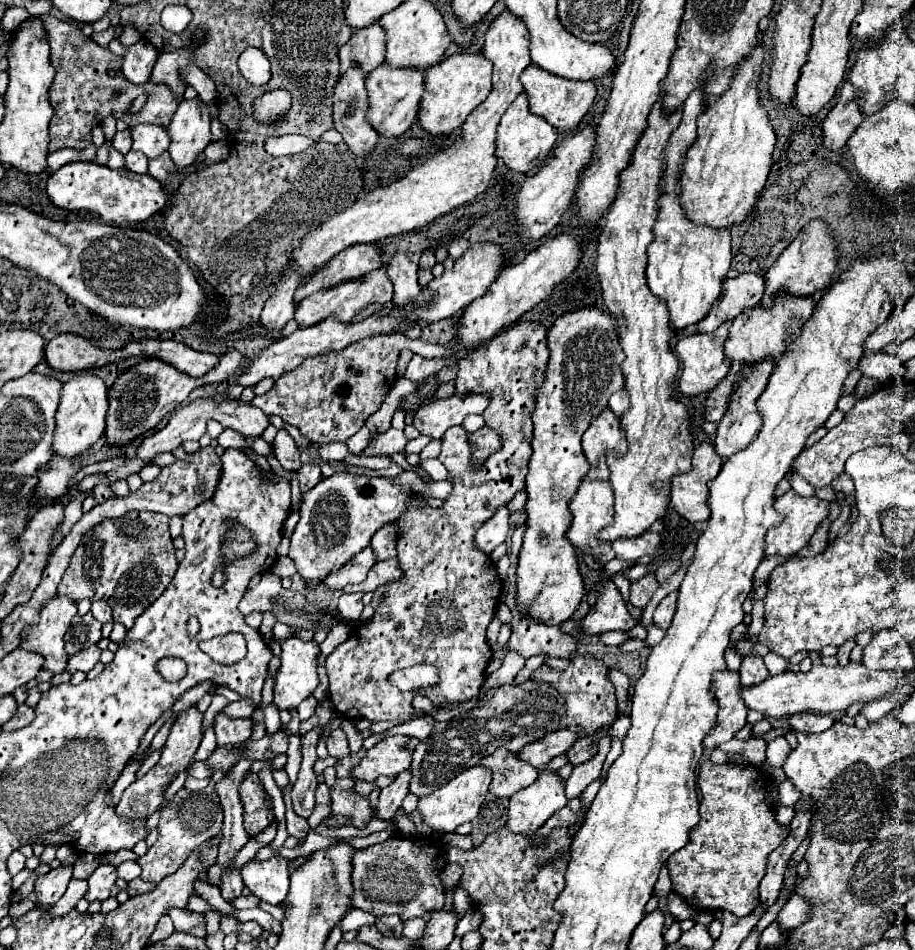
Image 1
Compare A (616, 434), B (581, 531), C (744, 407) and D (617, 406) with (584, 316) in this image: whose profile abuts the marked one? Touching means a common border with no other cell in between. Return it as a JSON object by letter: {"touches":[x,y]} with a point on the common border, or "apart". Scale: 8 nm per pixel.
{"A":{"touches":[583,434]},"B":{"touches":[572,518]},"C":"apart","D":{"touches":[612,394]}}

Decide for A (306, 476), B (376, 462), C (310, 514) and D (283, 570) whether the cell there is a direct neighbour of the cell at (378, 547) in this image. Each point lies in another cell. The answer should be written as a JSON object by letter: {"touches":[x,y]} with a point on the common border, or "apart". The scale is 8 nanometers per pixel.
{"A":"apart","B":"apart","C":{"touches":[377,530]},"D":"apart"}

